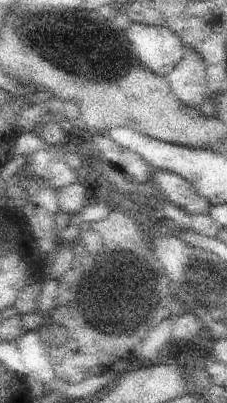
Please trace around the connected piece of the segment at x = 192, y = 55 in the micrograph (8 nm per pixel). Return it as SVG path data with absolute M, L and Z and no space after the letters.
M187 48L182 61L167 75L174 95L187 106L200 110L209 96L206 64L198 53Z

